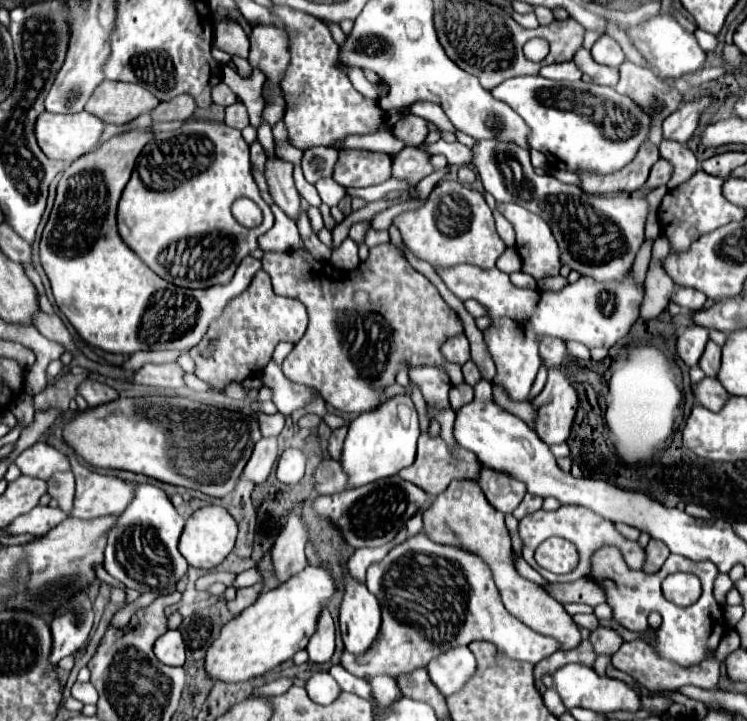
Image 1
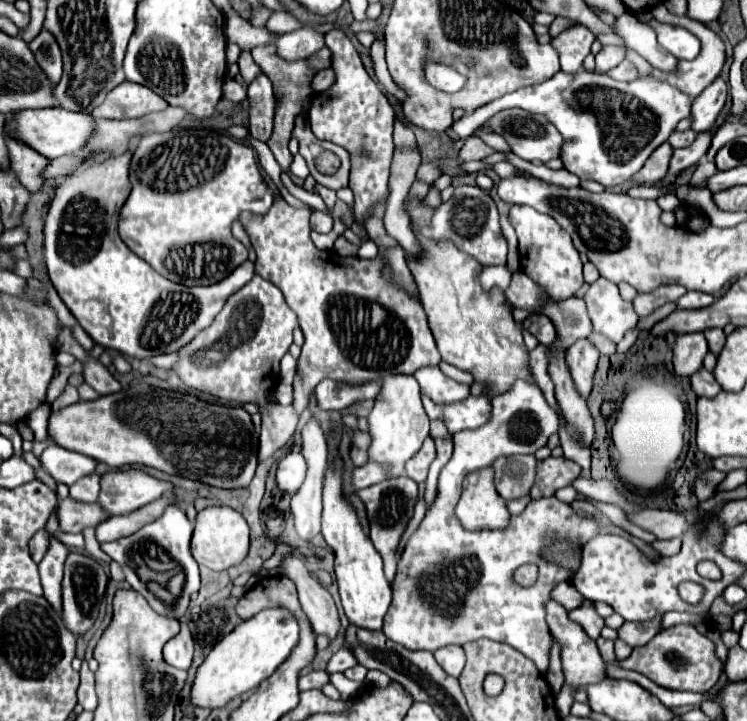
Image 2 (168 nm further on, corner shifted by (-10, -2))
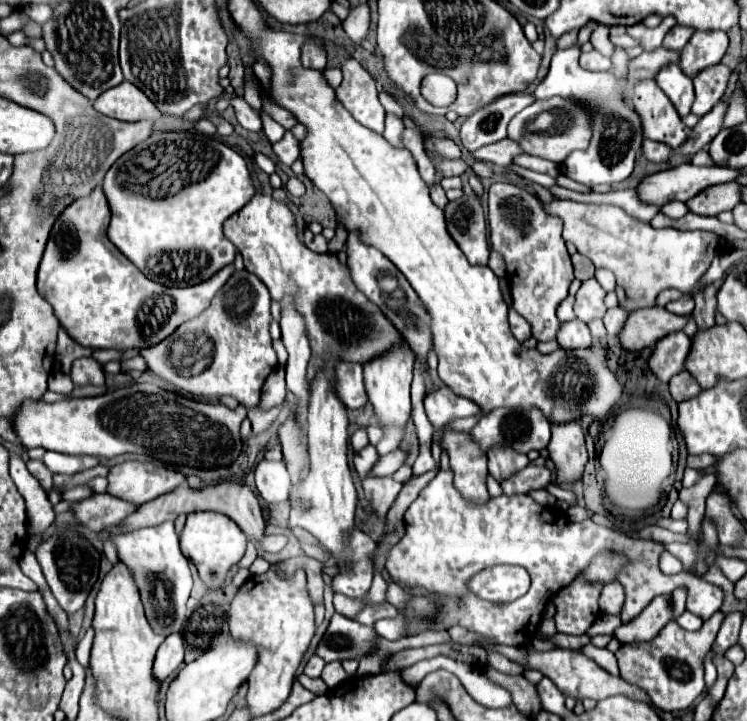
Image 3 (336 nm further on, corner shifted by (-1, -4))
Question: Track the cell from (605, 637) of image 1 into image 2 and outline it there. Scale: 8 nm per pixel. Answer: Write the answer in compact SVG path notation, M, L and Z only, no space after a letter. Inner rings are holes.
M660 617L646 623L624 623L618 629L618 639L628 643L630 647L646 645L660 631Z

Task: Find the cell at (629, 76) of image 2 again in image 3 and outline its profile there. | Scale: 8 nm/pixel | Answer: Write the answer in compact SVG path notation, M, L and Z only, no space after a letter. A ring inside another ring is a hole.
M657 47L655 51L645 51L629 63L629 79L653 79L657 71L667 67L667 63L679 63L679 51L667 51Z

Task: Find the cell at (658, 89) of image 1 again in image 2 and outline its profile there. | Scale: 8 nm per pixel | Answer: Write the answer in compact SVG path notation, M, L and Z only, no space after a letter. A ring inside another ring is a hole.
M666 15L666 19L664 21L672 21L674 25L682 25L682 27L686 27L686 29L690 29L700 41L702 41L702 51L700 51L700 55L696 57L696 59L692 59L692 61L678 61L678 67L676 67L676 71L670 71L670 73L664 73L664 71L658 71L658 69L654 69L654 67L650 67L638 53L634 53L634 51L628 51L628 59L634 63L634 67L638 69L638 77L648 77L648 75L652 75L652 77L656 77L658 81L666 81L668 85L672 85L672 87L676 87L676 89L680 89L684 95L688 95L690 99L696 99L718 75L720 75L720 71L722 71L722 67L724 67L724 61L726 61L726 53L724 53L724 43L722 43L722 39L712 31L712 29L708 29L704 23L700 23L700 21L694 21L694 19L688 19L688 17L676 17L676 15Z

